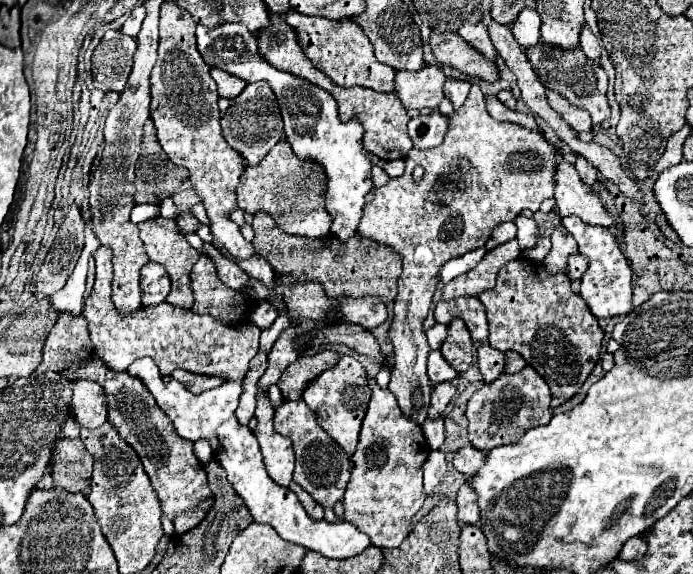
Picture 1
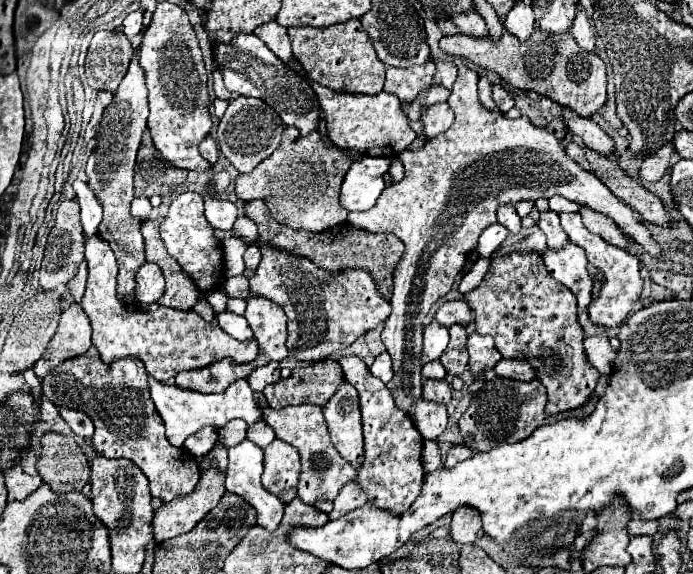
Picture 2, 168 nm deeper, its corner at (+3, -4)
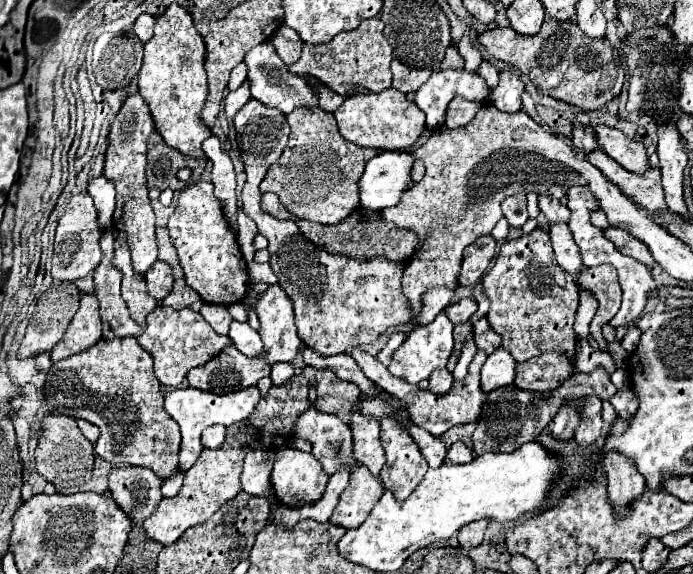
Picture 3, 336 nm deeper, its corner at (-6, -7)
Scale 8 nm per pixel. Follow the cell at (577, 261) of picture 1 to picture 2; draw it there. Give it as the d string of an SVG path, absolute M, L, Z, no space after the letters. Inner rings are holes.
M567 242L561 250L547 248L543 252L543 260L545 260L549 274L575 294L579 314L587 312L589 302L591 302L593 280L587 272L585 252L579 246L575 246L573 242Z

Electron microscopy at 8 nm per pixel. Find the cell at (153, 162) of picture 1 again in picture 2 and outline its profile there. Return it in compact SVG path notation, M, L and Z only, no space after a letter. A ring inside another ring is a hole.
M145 130L135 166L135 196L147 196L147 198L151 198L153 194L165 196L173 192L177 186L181 186L185 180L187 170L169 164L161 156L161 152L153 146L149 132Z

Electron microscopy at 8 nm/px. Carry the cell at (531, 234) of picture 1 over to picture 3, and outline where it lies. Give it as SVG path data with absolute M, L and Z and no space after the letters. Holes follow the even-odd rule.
M518 193L502 201L502 211L504 217L508 219L510 227L522 227L528 221L528 211L526 211L526 195Z

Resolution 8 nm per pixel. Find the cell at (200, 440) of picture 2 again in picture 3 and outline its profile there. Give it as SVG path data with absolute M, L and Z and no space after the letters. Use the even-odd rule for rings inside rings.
M212 425L202 433L202 445L208 449L216 449L224 443L226 437L226 427L224 425Z

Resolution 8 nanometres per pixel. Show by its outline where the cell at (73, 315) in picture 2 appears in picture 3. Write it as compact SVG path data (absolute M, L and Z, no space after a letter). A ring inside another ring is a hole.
M92 293L82 295L80 309L70 321L60 343L50 351L50 359L52 363L58 363L68 355L76 355L80 351L86 351L88 347L94 347L100 339L102 339L102 329L98 315L98 299Z

